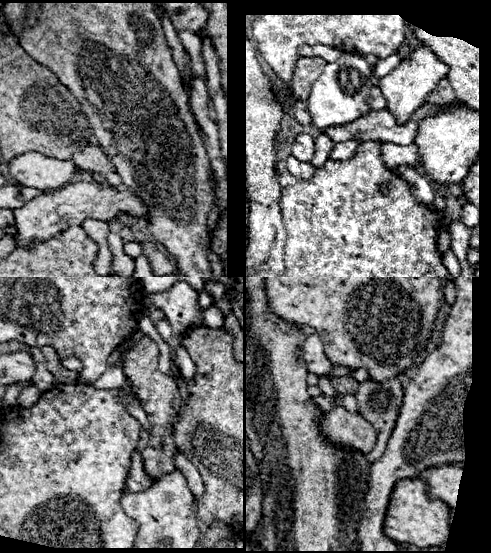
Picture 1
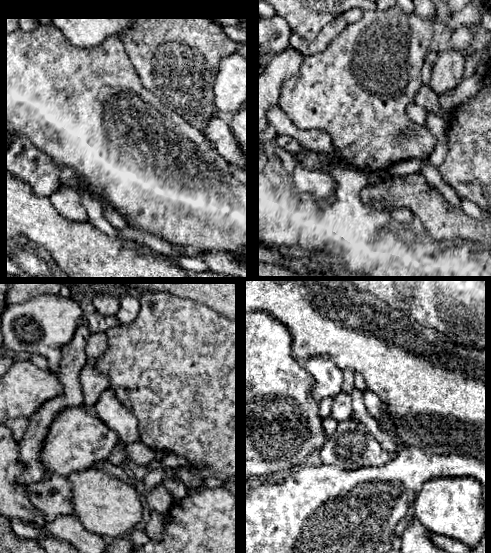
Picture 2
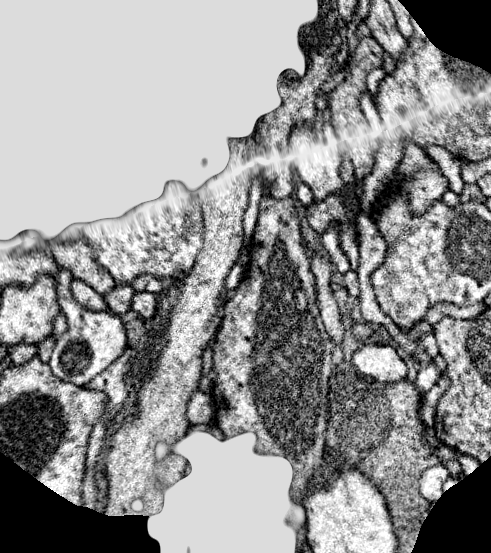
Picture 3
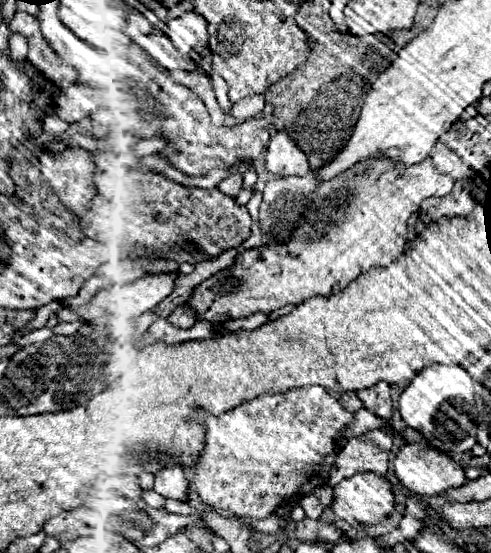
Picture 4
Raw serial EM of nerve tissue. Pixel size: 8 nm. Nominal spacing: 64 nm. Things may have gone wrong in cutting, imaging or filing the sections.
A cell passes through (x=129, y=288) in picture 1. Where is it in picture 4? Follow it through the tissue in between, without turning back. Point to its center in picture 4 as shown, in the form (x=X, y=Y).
(x=155, y=105)

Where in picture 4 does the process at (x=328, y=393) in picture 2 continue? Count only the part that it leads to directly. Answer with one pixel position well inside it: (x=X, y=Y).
(x=173, y=484)

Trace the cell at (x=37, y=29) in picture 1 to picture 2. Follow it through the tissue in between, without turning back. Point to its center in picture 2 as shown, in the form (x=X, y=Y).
(x=85, y=112)

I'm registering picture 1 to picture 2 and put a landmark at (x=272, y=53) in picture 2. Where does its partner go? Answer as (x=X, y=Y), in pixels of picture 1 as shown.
(x=28, y=203)

